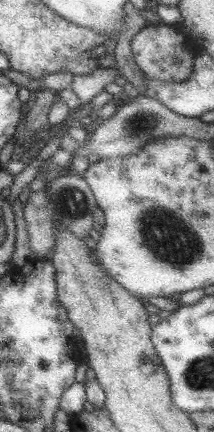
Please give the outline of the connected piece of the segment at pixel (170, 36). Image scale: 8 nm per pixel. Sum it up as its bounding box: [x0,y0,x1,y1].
[132,23,196,82]

